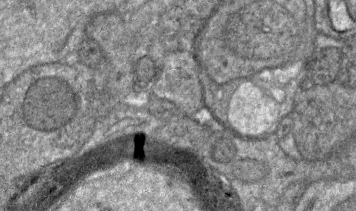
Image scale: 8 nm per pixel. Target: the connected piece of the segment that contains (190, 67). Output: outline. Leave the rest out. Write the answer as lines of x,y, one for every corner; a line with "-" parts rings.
178,50
166,53
161,75
154,84
151,94
153,97
174,103
183,115
190,118
199,118
198,112
201,107
200,86
200,74
190,50

